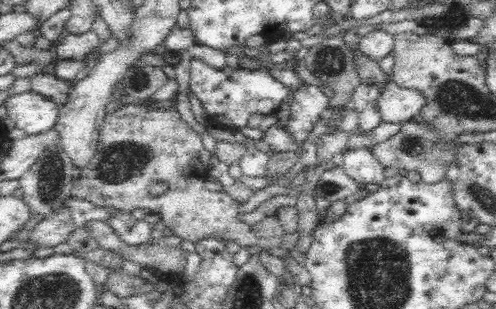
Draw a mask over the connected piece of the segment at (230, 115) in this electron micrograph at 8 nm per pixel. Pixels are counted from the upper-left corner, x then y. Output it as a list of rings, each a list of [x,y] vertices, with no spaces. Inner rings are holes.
[[[195,57],[188,64],[187,73],[191,75],[189,88],[200,99],[208,116],[212,116],[224,128],[234,130],[246,126],[254,114],[272,115],[288,98],[288,87],[274,79],[268,69],[244,69],[239,66],[216,70]]]

